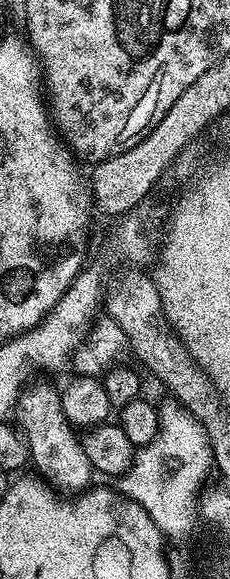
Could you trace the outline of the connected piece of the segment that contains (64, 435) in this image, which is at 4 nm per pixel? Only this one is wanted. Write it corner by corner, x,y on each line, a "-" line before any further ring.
51,388
30,390
21,394
17,403
17,426
21,431
21,439
26,446
30,465
35,465
34,473
56,491
64,490
67,493
64,495
75,496
86,491
92,485
93,471
89,464
89,456
85,456
82,441
77,436
75,439
76,431
67,421
61,408
60,391

